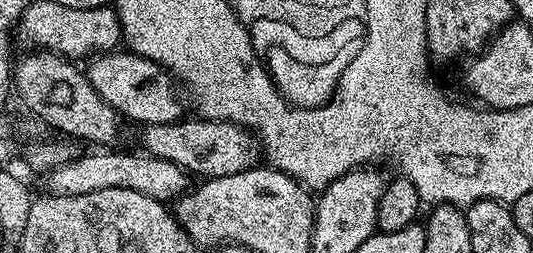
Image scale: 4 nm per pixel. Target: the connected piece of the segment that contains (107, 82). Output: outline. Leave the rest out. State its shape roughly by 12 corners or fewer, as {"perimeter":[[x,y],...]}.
{"perimeter":[[134,52],[85,73],[116,114],[152,126],[184,117],[176,79]]}

